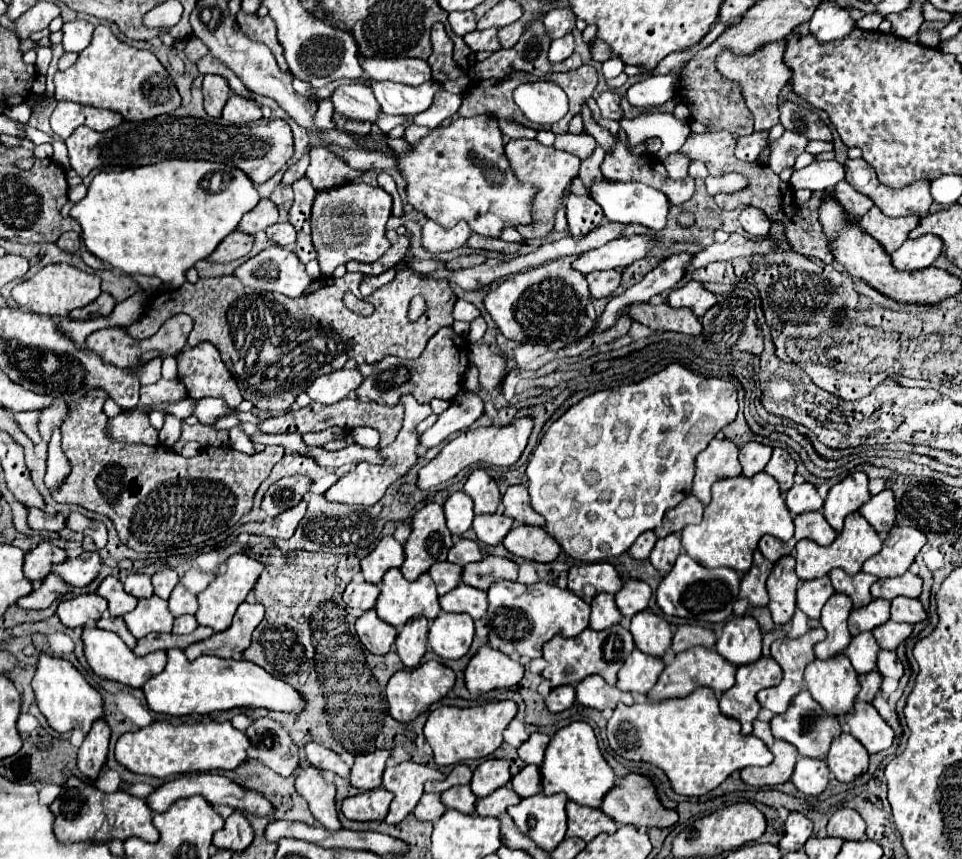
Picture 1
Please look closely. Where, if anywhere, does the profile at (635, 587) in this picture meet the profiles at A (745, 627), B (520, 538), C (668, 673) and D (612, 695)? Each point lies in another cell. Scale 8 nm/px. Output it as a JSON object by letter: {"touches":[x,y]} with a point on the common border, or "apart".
{"A":"apart","B":"apart","C":"apart","D":"apart"}

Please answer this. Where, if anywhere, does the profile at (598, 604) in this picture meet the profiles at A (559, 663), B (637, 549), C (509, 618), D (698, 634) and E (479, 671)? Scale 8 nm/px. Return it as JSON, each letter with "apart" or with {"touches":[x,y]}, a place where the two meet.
{"A":{"touches":[604,629]},"B":"apart","C":{"touches":[589,615]},"D":"apart","E":"apart"}

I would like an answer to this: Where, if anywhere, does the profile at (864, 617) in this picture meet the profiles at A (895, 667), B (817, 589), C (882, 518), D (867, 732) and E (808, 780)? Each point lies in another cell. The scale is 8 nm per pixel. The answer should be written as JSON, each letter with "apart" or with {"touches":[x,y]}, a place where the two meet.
{"A":"apart","B":"apart","C":"apart","D":"apart","E":"apart"}

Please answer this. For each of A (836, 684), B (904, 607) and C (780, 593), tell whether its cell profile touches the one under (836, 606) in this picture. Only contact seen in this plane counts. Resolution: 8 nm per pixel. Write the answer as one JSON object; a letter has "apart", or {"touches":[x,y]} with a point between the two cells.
{"A":{"touches":[828,657]},"B":"apart","C":"apart"}

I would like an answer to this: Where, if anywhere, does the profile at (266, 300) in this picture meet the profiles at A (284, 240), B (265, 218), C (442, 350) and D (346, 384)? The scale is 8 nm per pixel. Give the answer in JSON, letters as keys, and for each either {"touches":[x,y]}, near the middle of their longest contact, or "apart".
{"A":"apart","B":"apart","C":{"touches":[419,354]},"D":{"touches":[322,375]}}

